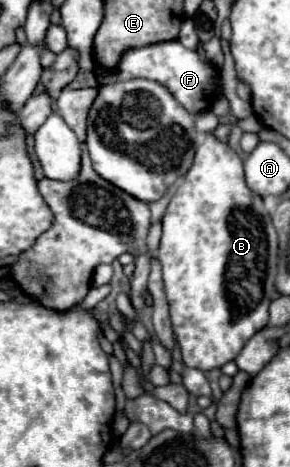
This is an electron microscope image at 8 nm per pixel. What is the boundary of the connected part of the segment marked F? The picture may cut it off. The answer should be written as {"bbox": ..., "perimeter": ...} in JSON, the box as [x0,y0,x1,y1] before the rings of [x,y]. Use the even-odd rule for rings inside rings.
{"bbox":[95,39,219,115],"perimeter":[[[177,39],[173,41],[163,41],[163,43],[153,43],[147,47],[137,47],[137,49],[129,49],[121,55],[119,63],[115,65],[115,69],[101,69],[97,65],[95,73],[99,75],[99,81],[103,85],[109,83],[117,83],[117,81],[129,81],[129,79],[151,79],[161,83],[163,87],[167,87],[167,91],[191,113],[197,115],[201,111],[207,111],[215,97],[215,81],[219,77],[217,69],[211,63],[205,63],[197,51],[193,49],[185,49]]]}

